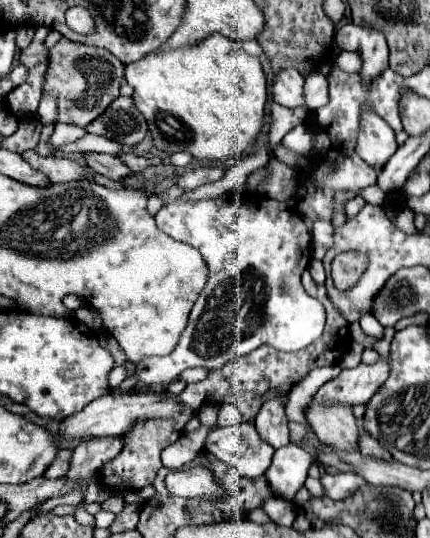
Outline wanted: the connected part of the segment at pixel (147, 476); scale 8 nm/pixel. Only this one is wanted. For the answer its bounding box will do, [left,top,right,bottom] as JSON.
[102,413,190,489]

